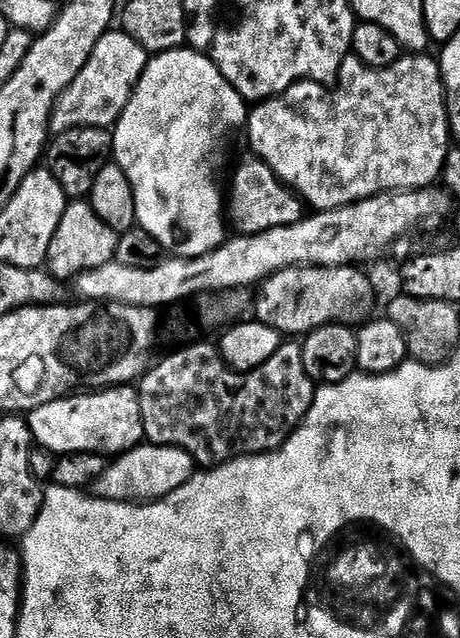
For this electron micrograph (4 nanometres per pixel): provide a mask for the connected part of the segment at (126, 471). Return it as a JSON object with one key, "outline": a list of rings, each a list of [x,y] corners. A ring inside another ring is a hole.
{"outline":[[[144,442],[108,462],[101,477],[97,477],[93,485],[93,494],[96,499],[118,503],[150,503],[181,489],[181,485],[189,482],[196,471],[196,461],[189,453],[176,447],[156,447],[154,443]]]}

